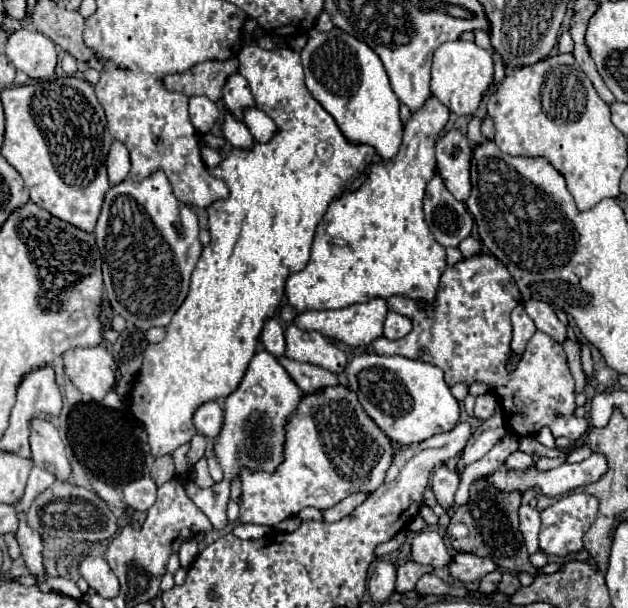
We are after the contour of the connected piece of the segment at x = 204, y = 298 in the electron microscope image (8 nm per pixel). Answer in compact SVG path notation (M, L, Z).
M252 40L240 50L238 60L240 74L248 80L258 108L266 110L266 114L278 124L278 134L268 144L256 142L252 152L234 148L220 166L208 168L214 176L226 182L230 188L230 198L218 200L208 208L212 240L204 248L196 270L192 272L188 298L172 316L172 322L166 328L166 338L146 348L138 378L132 390L126 394L130 400L130 414L146 430L148 446L154 458L172 454L178 446L190 442L196 434L192 422L194 412L202 404L222 400L238 388L248 362L256 354L264 324L278 310L288 276L304 270L308 264L314 232L328 204L342 194L346 186L354 182L374 160L374 148L350 144L336 126L334 118L312 98L304 86L304 70L298 52L290 48L270 52Z

